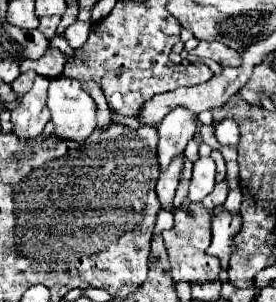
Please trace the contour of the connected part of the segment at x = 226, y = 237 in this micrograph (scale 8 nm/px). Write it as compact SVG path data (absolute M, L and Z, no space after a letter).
M221 211L219 215L213 215L213 241L211 241L211 247L207 249L207 253L221 261L223 271L229 269L229 257L235 251L233 237L237 235L239 227L241 227L239 213Z

